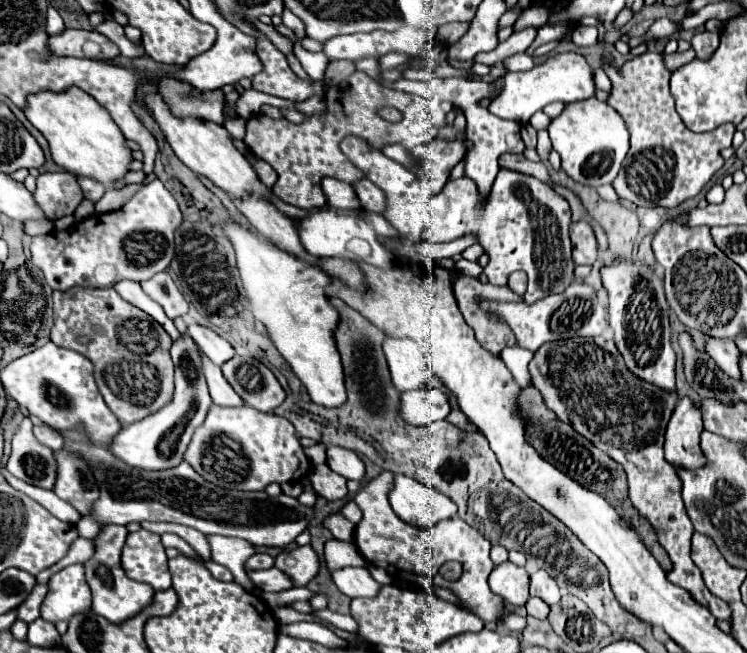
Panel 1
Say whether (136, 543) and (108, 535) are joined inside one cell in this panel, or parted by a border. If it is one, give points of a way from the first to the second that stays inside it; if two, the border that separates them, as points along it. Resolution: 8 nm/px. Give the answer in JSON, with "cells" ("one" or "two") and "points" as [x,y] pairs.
{"cells":"two","points":[[128,534],[121,556],[123,570],[129,578],[137,580],[137,582],[146,582],[154,591]]}

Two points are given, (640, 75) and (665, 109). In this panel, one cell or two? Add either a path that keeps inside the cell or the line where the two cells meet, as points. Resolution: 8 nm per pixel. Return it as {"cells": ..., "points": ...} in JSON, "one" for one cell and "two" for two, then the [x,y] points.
{"cells":"one","points":[[659,102]]}

